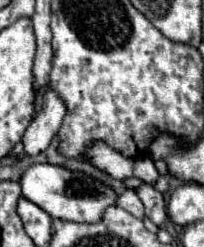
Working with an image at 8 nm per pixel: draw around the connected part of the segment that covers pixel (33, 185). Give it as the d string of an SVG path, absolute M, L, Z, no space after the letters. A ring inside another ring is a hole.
M31 164L23 172L19 184L23 198L43 208L51 218L73 220L73 222L99 222L103 210L107 206L113 206L117 200L117 194L109 186L85 176L83 172L69 172L53 164Z

